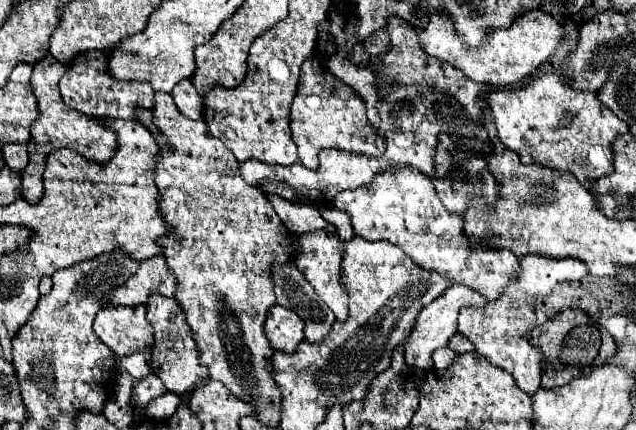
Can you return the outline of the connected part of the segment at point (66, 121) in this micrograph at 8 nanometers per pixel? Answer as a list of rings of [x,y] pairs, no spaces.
[[[50,53],[38,61],[34,65],[34,73],[32,73],[32,93],[38,101],[38,119],[34,121],[34,125],[30,127],[30,141],[28,141],[28,157],[30,163],[28,167],[22,171],[22,199],[28,203],[36,203],[38,199],[42,199],[44,193],[44,185],[42,185],[42,173],[46,169],[46,159],[54,149],[62,149],[68,147],[76,153],[80,153],[86,161],[92,163],[108,163],[116,149],[118,149],[118,137],[116,133],[108,127],[102,125],[102,119],[98,117],[86,117],[84,113],[78,113],[76,109],[66,107],[66,103],[60,97],[58,91],[58,83],[66,73],[66,65],[58,63],[54,57],[50,57]]]

